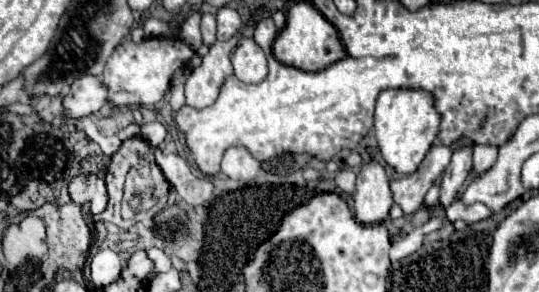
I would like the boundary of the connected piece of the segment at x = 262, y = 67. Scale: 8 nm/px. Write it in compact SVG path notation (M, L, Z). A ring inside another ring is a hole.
M243 37L231 55L237 79L245 83L261 83L267 77L267 59L263 49L249 37Z

